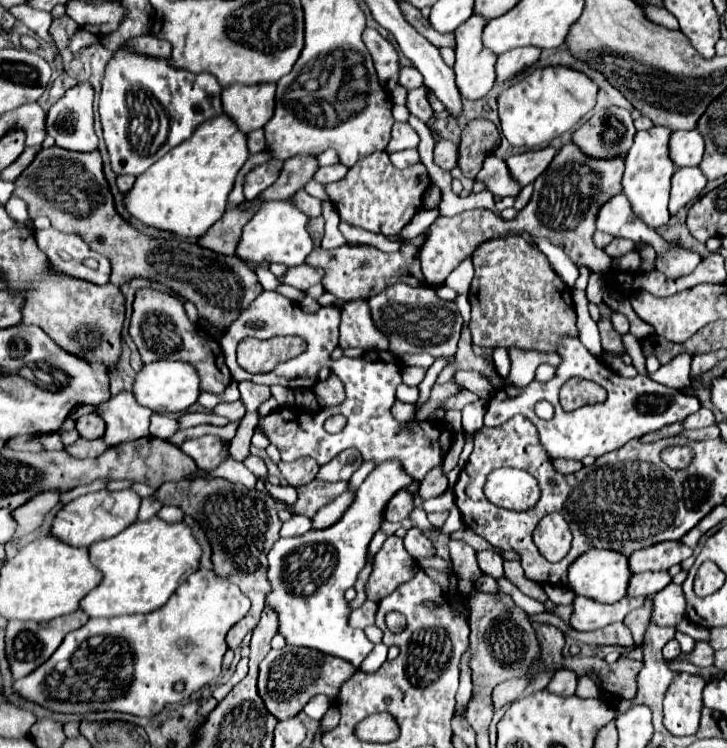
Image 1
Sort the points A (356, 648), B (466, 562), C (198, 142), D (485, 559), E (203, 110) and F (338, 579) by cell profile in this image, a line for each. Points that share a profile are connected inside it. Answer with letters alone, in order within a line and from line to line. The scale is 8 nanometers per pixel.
A F
B
C
D
E

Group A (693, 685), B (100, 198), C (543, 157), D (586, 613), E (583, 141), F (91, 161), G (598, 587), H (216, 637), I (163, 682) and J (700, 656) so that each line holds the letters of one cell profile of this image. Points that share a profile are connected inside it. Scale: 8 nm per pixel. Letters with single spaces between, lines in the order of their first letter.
A
B F
C
D
E
G
H I
J

